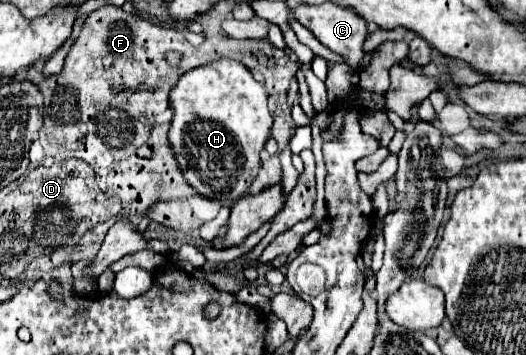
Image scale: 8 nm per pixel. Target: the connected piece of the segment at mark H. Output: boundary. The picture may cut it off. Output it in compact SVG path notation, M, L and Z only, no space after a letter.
M218 58L214 62L188 70L170 90L174 120L168 138L186 182L192 184L200 194L216 200L236 200L250 186L250 182L258 174L260 152L272 128L272 114L266 100L268 94L264 90L264 84L258 82L244 64L230 58Z

